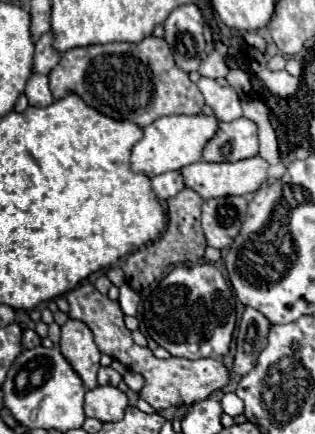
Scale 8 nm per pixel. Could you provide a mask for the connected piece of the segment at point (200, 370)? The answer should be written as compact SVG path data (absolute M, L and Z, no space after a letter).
M84 282L76 290L66 294L66 300L70 304L70 318L82 320L94 334L94 342L100 348L100 352L120 360L126 364L132 372L138 372L144 376L146 384L140 392L140 398L144 398L156 412L162 412L172 406L190 406L196 402L206 400L216 390L222 390L228 380L230 372L226 370L224 362L216 358L200 358L200 360L186 360L186 358L174 358L158 360L148 348L140 348L134 344L130 330L124 326L124 314L120 310L118 302L112 302L108 296L100 294L90 282Z

